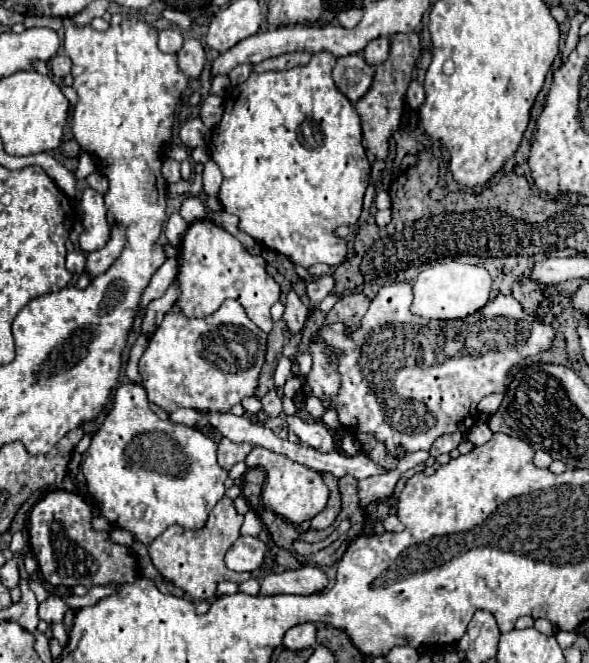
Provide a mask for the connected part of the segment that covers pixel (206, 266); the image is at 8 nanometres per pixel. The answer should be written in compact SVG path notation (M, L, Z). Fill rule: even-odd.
M199 219L187 227L179 245L179 297L177 307L187 317L207 317L215 313L225 299L235 299L243 305L247 317L265 333L273 329L269 309L279 301L279 285L265 271L265 259L253 255L231 233L215 225L211 219Z

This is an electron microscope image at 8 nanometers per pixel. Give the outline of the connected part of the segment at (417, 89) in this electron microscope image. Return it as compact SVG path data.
M413 79L413 81L409 83L409 89L407 89L407 103L409 103L411 109L419 109L423 101L425 101L423 85L421 85L417 79Z

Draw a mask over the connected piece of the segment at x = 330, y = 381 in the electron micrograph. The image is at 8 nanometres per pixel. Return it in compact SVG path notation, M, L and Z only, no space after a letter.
M319 331L313 333L307 351L313 357L313 367L307 375L307 383L303 389L305 393L321 399L325 409L333 409L331 399L339 393L339 385L341 385L341 373L337 371L337 363L333 361L333 355L339 355L341 351L329 349L323 337L319 335Z

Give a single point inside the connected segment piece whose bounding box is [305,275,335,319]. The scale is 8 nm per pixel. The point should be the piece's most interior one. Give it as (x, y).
(316, 290)

